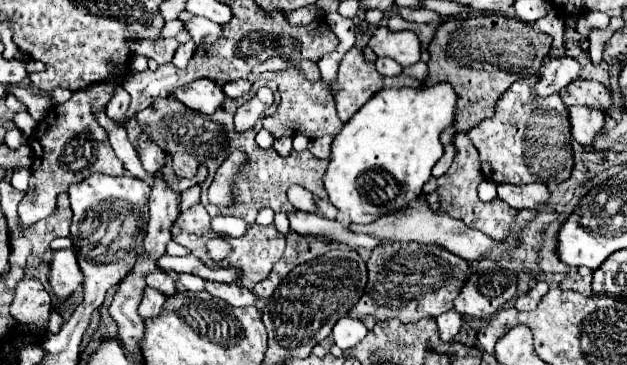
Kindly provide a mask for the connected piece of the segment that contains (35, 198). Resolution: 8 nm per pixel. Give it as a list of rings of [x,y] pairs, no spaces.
[[[96,83],[86,89],[74,91],[70,101],[50,107],[46,117],[38,123],[34,135],[30,137],[30,149],[34,153],[30,189],[26,191],[18,207],[20,223],[24,223],[24,227],[50,217],[56,211],[56,197],[68,191],[70,185],[84,181],[92,173],[116,177],[124,175],[124,163],[116,157],[108,141],[108,133],[96,121],[96,111],[102,111],[108,105],[113,91],[112,83]]]

